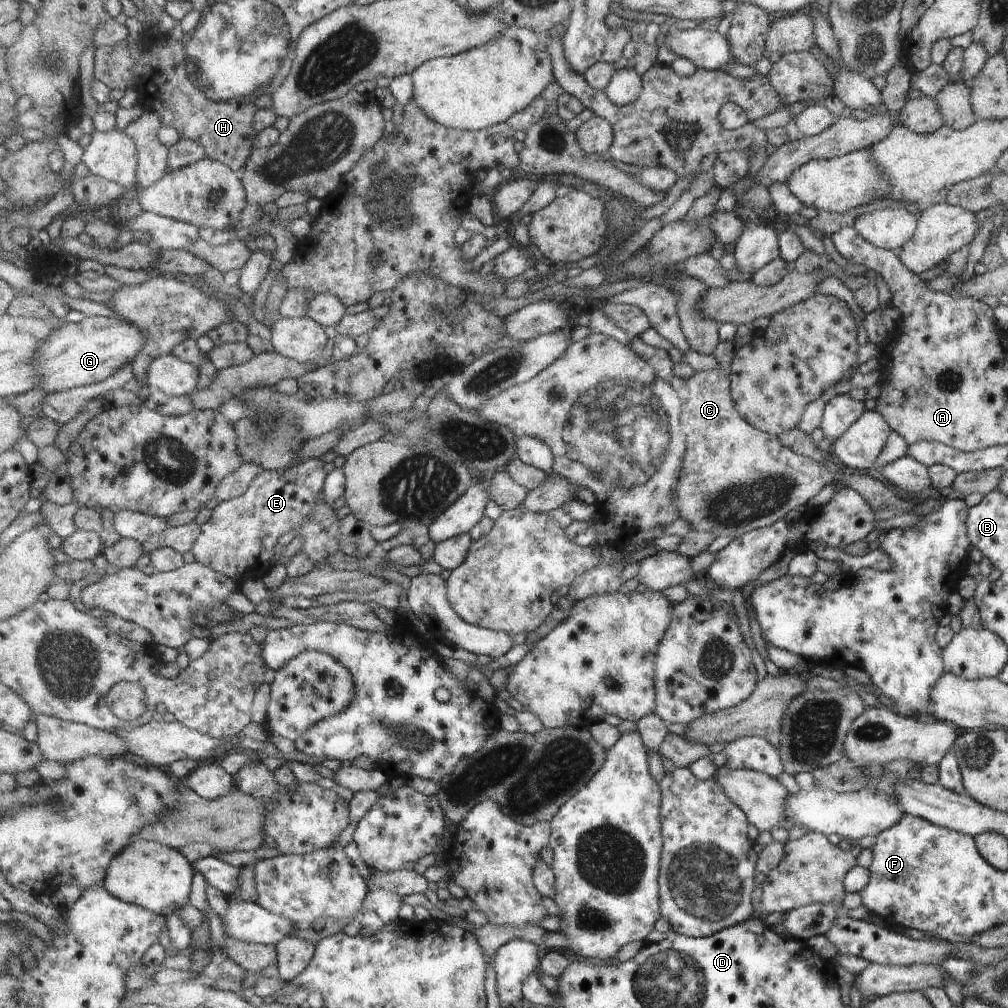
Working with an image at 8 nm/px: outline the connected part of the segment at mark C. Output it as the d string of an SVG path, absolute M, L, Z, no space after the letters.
M641 337L632 338L631 342L639 358L645 358L649 364L653 364L659 378L668 380L684 402L682 428L688 437L687 454L683 458L683 472L679 474L679 484L675 490L675 504L693 531L709 532L715 537L721 535L737 538L753 529L769 526L786 516L791 509L806 505L821 488L831 484L839 486L837 480L842 472L837 462L831 462L830 459L815 462L795 454L785 445L781 446L775 435L757 430L742 418L734 409L734 401L730 398L730 379L721 367L693 372L688 380L676 378L673 375L675 364L667 350L647 345Z

